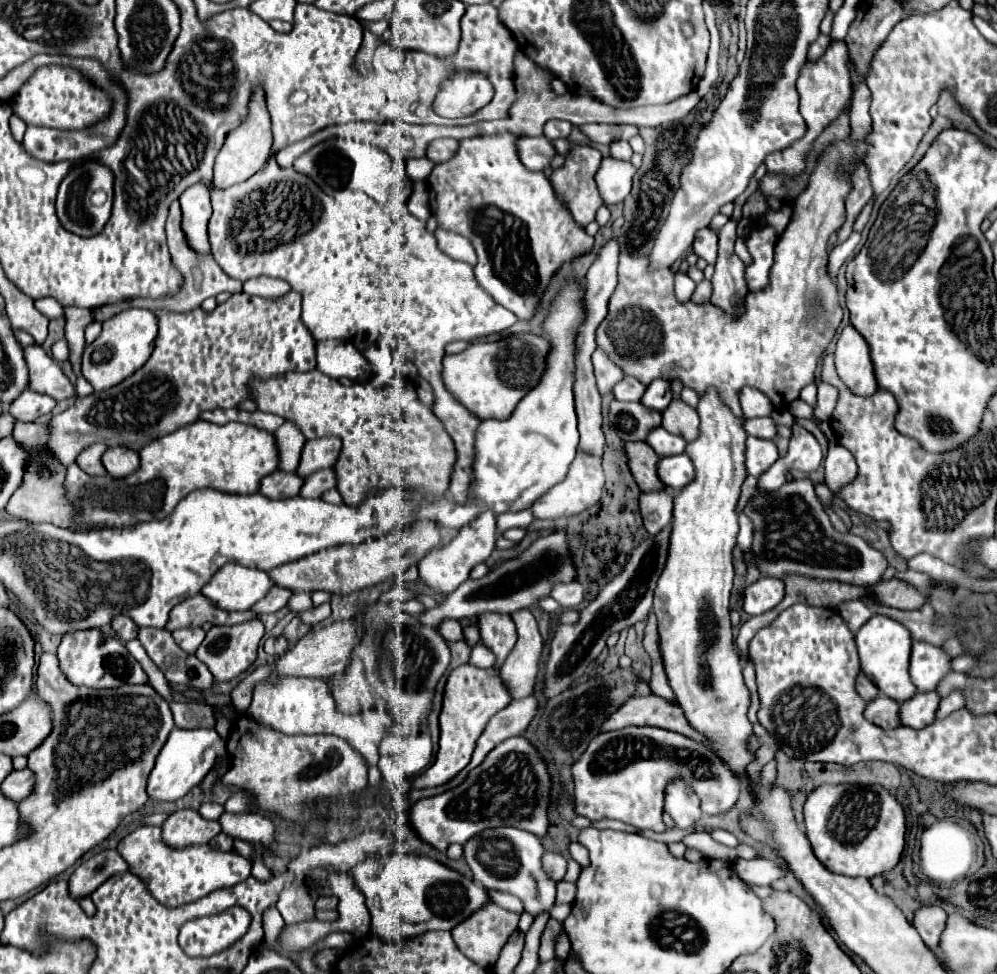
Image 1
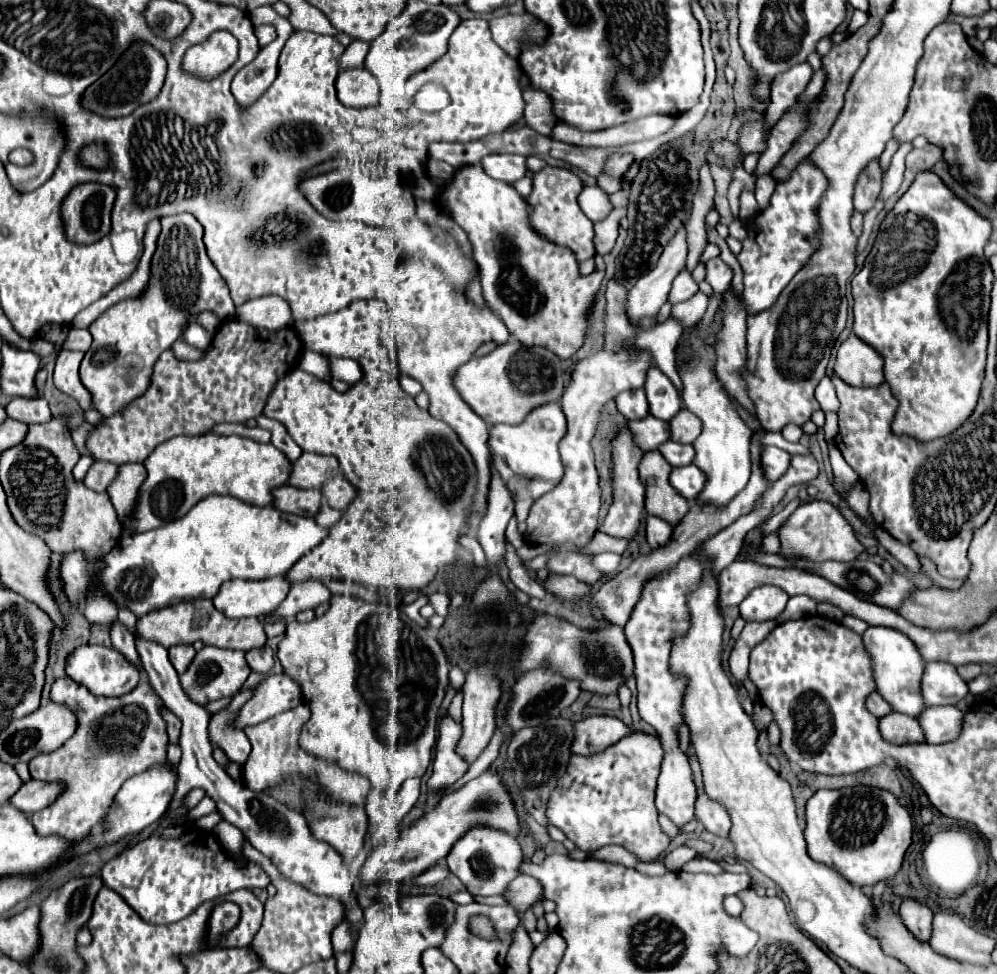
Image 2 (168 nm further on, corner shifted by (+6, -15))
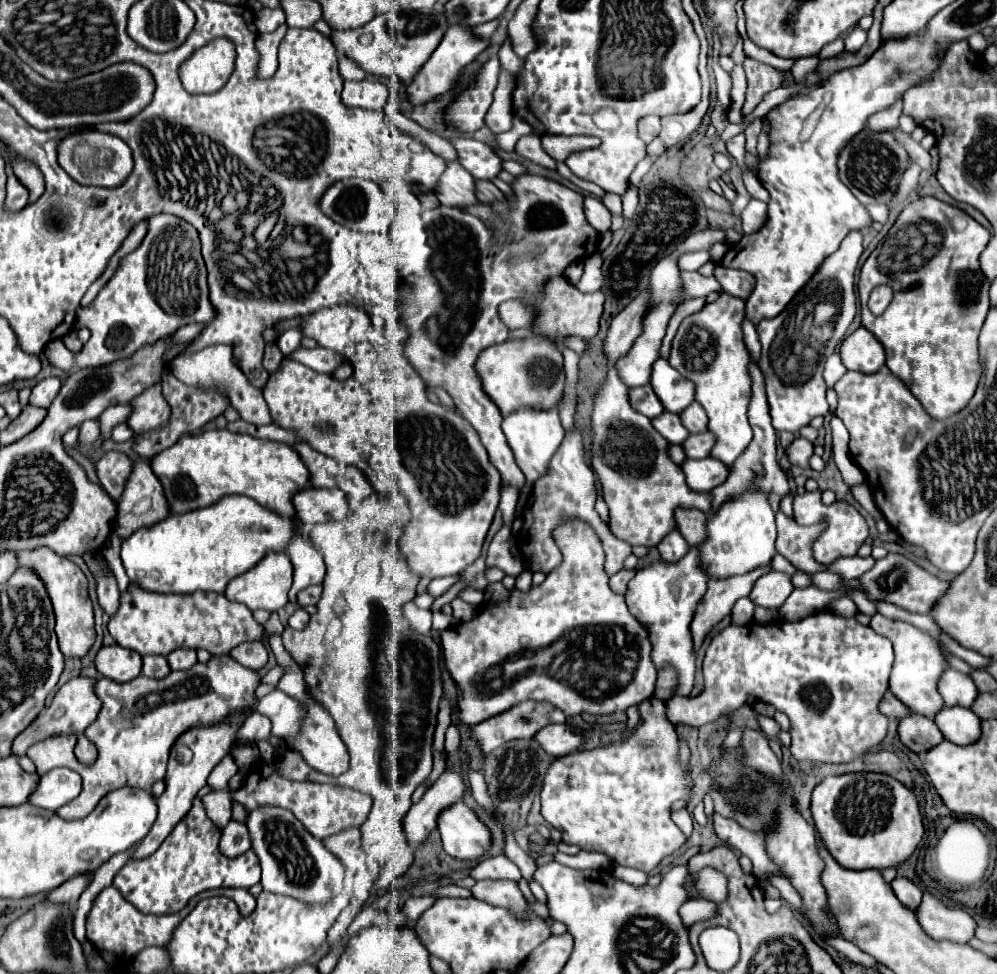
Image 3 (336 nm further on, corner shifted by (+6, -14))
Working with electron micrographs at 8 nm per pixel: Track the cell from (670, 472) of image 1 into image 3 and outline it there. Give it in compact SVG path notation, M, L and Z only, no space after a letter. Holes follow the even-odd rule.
M686 458L682 462L682 472L686 476L686 484L694 492L710 492L728 478L728 468L714 458L704 458L704 460Z

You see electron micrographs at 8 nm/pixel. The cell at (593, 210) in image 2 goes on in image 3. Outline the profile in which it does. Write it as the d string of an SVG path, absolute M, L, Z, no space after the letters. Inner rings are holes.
M586 196L584 198L584 214L586 214L586 220L592 224L592 228L596 228L598 232L606 232L610 228L610 212L602 204L600 198Z

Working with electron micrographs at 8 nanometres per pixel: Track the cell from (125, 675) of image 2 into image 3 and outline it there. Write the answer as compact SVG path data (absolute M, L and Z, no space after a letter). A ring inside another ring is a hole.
M114 644L114 646L102 646L98 650L98 654L94 656L94 666L100 672L100 676L124 684L140 674L142 658L138 652Z

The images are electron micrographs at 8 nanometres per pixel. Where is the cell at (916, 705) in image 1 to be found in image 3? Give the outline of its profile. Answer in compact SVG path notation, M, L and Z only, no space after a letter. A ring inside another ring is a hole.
M942 708L934 722L944 738L954 744L972 744L980 736L980 718L970 708Z

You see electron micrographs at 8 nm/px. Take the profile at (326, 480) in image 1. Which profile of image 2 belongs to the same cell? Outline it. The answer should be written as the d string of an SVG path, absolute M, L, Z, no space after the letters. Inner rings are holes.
M336 475L336 479L330 479L326 485L324 485L324 501L334 507L334 509L346 509L354 497L356 497L356 487L344 479L342 475Z

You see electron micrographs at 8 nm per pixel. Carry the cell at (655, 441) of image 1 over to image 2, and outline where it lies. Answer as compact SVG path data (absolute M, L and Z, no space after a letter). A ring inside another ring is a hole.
M668 441L664 445L658 447L660 453L668 459L668 463L672 467L682 467L682 465L690 465L694 459L694 447L692 445L684 445L684 443L676 443L676 441Z

